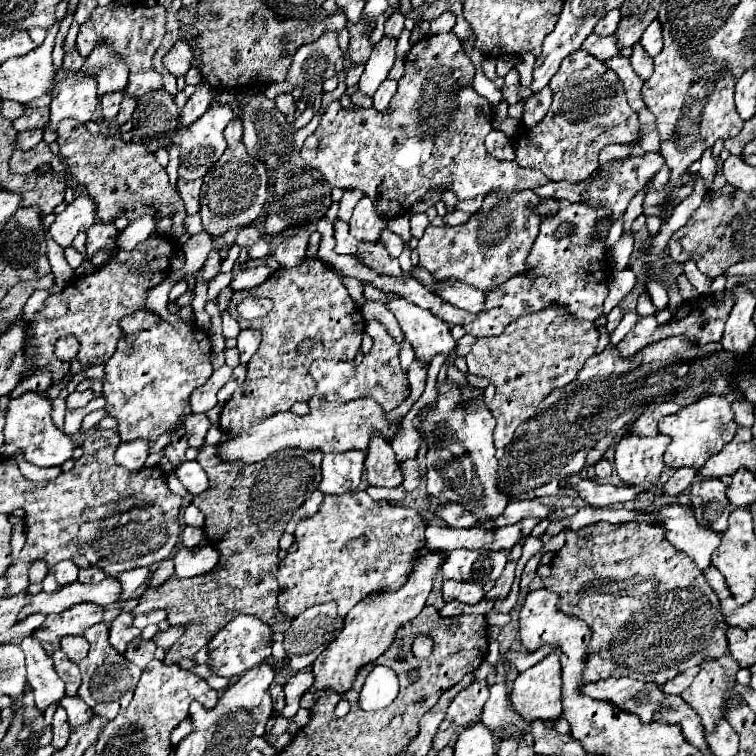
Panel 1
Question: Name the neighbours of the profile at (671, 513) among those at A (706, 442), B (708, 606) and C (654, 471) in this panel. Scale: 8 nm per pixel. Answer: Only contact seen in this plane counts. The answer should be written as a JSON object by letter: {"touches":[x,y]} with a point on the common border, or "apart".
{"A":"apart","B":{"touches":[677,548]},"C":"apart"}

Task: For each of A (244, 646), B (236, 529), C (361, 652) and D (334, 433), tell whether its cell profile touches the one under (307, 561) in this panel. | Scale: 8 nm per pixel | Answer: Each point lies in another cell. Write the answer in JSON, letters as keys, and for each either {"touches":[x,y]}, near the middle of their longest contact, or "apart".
{"A":"apart","B":{"touches":[278,593]},"C":{"touches":[387,590]},"D":"apart"}

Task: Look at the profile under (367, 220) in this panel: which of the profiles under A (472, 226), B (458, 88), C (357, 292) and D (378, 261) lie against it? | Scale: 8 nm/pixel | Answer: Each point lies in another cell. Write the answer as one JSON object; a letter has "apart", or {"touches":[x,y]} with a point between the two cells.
{"A":"apart","B":{"touches":[374,206]},"C":"apart","D":{"touches":[368,241]}}

